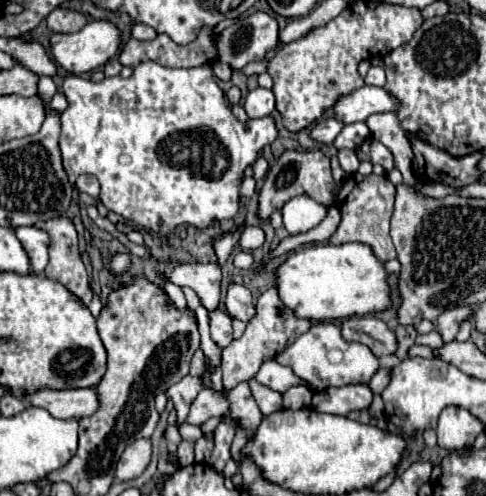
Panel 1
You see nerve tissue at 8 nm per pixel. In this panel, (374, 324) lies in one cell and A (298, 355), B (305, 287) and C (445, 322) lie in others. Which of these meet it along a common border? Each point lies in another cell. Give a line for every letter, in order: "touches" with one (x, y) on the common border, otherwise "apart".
A: touches (358, 342)
B: touches (358, 316)
C: apart

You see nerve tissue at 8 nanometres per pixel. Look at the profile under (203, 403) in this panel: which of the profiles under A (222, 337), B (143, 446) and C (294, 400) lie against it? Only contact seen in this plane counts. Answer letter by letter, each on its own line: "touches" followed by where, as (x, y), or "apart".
A: apart
B: apart
C: apart

